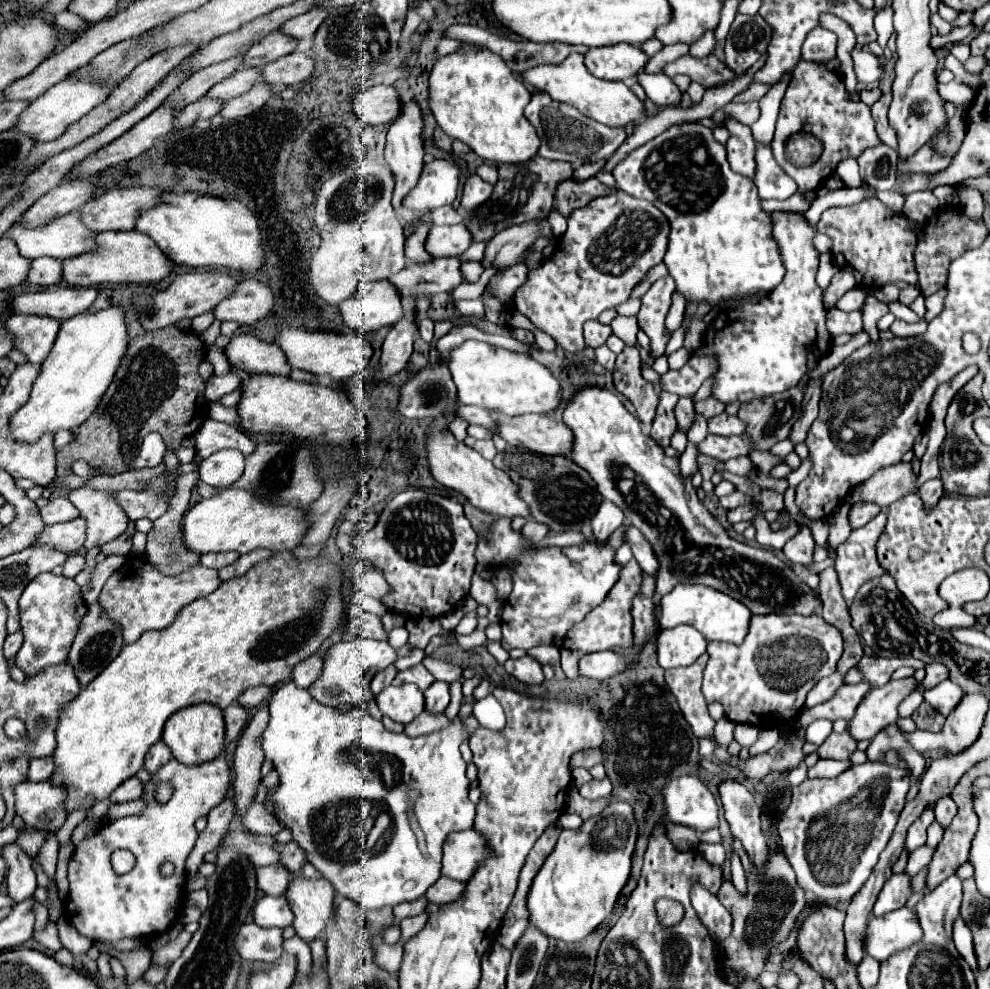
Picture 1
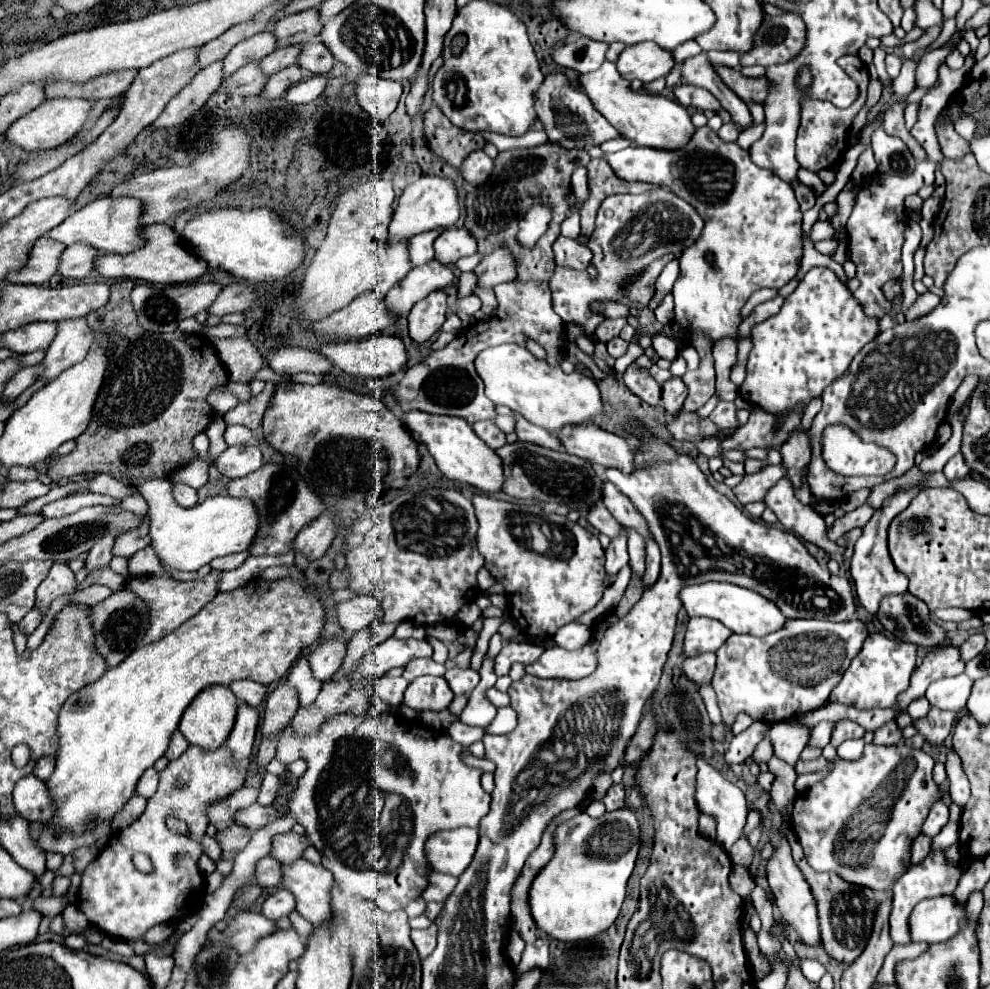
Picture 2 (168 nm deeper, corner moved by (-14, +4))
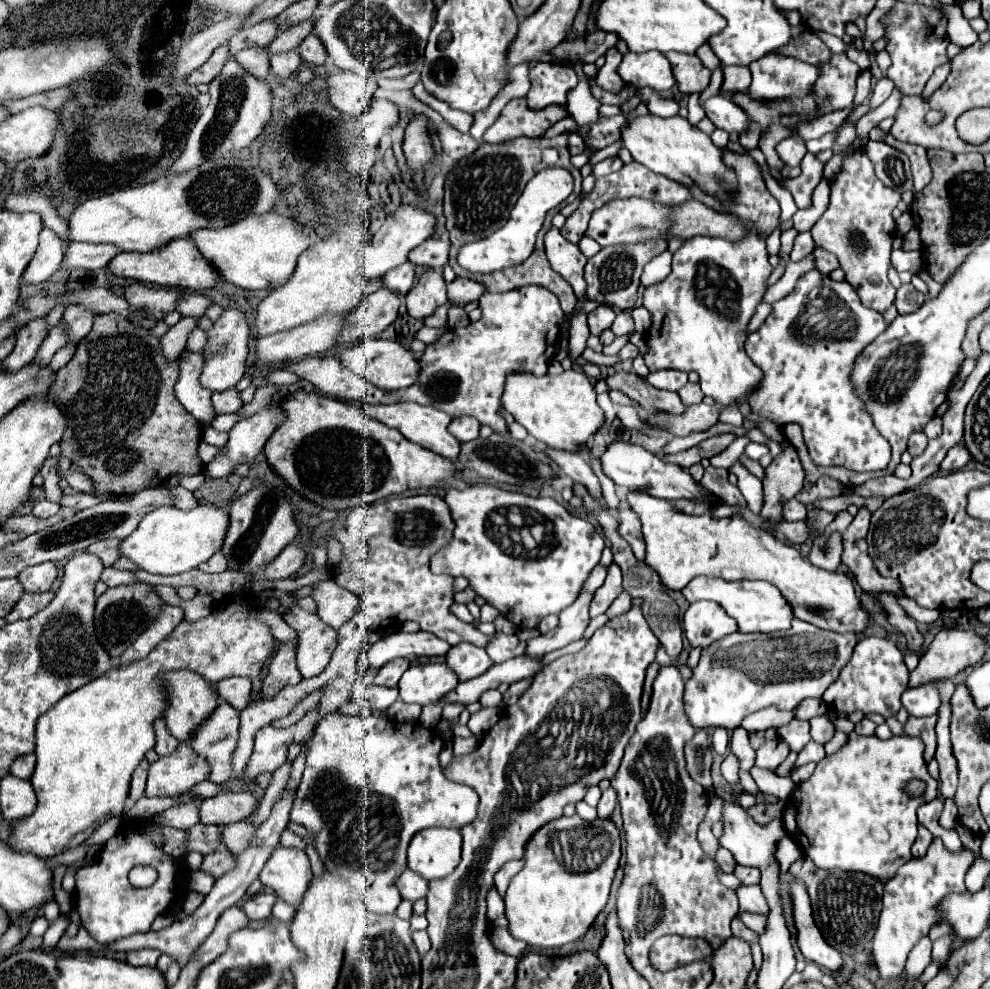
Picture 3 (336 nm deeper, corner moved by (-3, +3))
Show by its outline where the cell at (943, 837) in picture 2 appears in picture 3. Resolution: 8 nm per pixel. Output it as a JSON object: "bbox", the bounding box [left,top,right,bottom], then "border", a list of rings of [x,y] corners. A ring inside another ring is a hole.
{"bbox":[939,800,957,830],"border":[[[945,800],[945,810],[943,810],[941,818],[939,818],[939,824],[943,828],[947,828],[947,830],[953,830],[955,828],[955,820],[957,820],[957,816],[955,816],[955,802],[953,800]]]}

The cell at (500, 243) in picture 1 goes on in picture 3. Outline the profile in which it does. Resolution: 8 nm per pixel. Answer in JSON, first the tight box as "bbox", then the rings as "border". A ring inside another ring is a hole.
{"bbox":[447,276,485,306],"border":[[[457,276],[447,288],[449,302],[457,304],[457,306],[465,306],[471,300],[479,300],[483,296],[483,292],[485,292],[485,288],[481,282],[471,280],[471,278],[463,278],[463,276]]]}

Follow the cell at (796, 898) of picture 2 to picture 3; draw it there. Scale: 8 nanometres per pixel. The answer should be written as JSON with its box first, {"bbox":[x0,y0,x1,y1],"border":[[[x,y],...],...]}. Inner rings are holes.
{"bbox":[789,880,843,972],"border":[[[797,880],[789,882],[789,892],[791,892],[791,900],[793,900],[793,920],[795,920],[795,928],[797,928],[797,946],[801,950],[801,954],[819,964],[825,966],[829,972],[833,970],[841,970],[843,966],[843,954],[835,952],[835,948],[831,948],[819,928],[815,926],[813,914],[811,914],[811,904],[809,904],[809,894],[805,890],[805,886]]]}

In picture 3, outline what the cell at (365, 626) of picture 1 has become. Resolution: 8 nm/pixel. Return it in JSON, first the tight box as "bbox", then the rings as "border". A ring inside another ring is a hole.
{"bbox":[313,580,359,630],"border":[[[333,580],[319,582],[313,598],[317,602],[317,616],[335,630],[351,620],[359,610],[359,598],[353,592],[337,586]]]}

